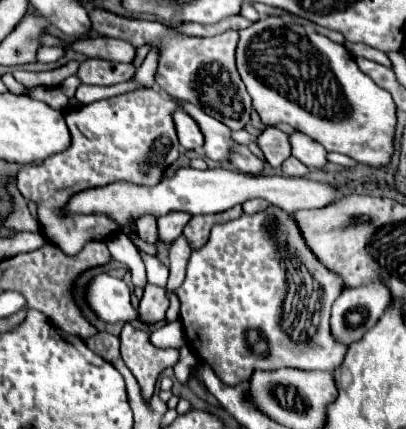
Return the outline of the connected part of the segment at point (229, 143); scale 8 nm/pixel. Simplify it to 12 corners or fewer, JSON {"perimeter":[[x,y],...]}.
{"perimeter":[[181,102],[205,134],[205,156],[229,162],[237,142],[227,128],[193,104]]}

